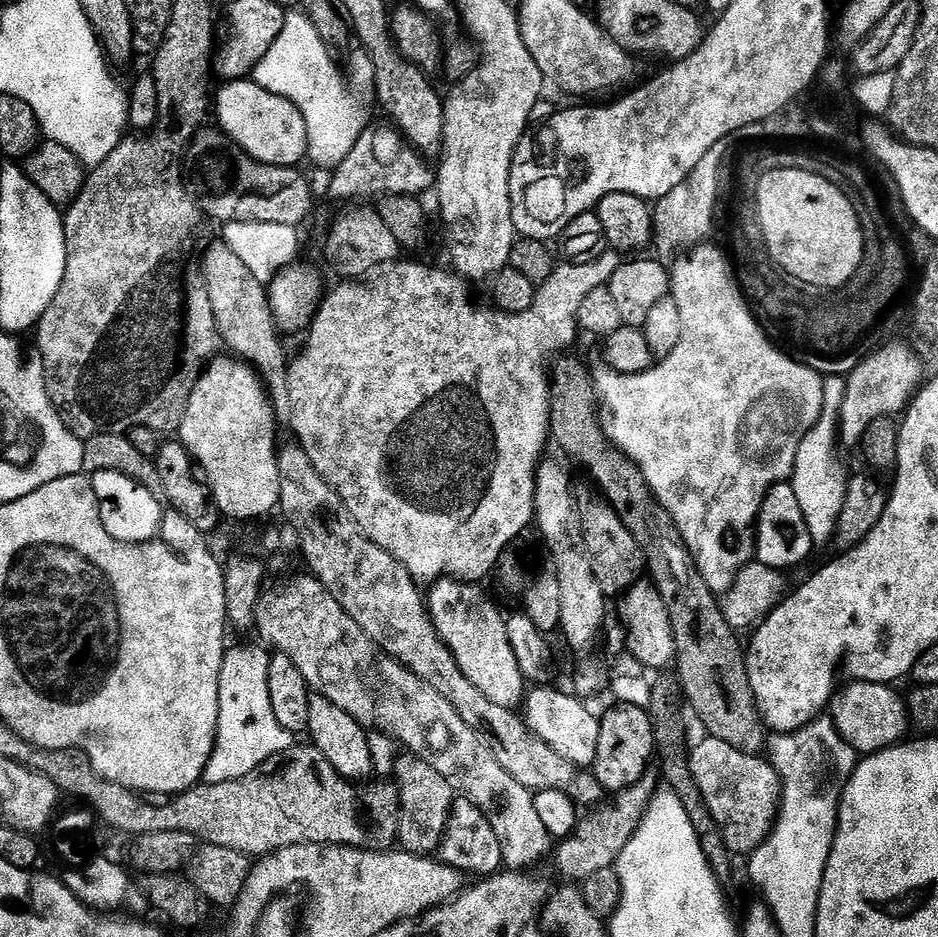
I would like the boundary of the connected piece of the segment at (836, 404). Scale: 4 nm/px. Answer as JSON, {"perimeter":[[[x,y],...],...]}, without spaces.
{"perimeter":[[[843,375],[824,376],[824,405],[820,420],[802,438],[802,446],[798,446],[798,458],[792,471],[790,481],[794,494],[798,494],[798,502],[802,506],[802,514],[806,514],[806,526],[810,526],[810,538],[813,545],[832,544],[838,531],[840,515],[844,512],[844,503],[848,497],[849,473],[840,469],[840,460],[836,457],[838,445],[838,425],[840,423],[840,407],[846,394],[847,379]]]}

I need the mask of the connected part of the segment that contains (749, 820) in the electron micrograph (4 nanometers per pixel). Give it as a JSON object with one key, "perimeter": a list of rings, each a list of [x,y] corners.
{"perimeter":[[[710,735],[703,737],[700,745],[691,749],[688,761],[694,774],[694,782],[698,782],[698,790],[702,790],[702,798],[714,814],[714,822],[718,822],[718,830],[722,830],[722,842],[726,842],[729,853],[733,857],[751,857],[767,843],[780,819],[782,801],[782,781],[776,768],[763,755],[734,750],[722,738]]]}

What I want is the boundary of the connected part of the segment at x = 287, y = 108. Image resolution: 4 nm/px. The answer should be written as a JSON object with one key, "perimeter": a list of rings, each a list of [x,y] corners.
{"perimeter":[[[236,78],[228,83],[232,82],[214,96],[214,116],[216,112],[222,131],[259,164],[297,167],[308,154],[308,131],[298,106],[278,94],[270,94],[270,90],[262,90],[251,78]]]}

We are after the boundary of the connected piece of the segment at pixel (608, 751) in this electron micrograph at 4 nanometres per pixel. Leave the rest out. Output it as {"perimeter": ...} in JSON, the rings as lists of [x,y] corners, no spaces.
{"perimeter":[[[617,703],[598,721],[598,754],[594,765],[596,780],[609,794],[625,792],[649,775],[648,763],[656,756],[652,717],[646,708]]]}

